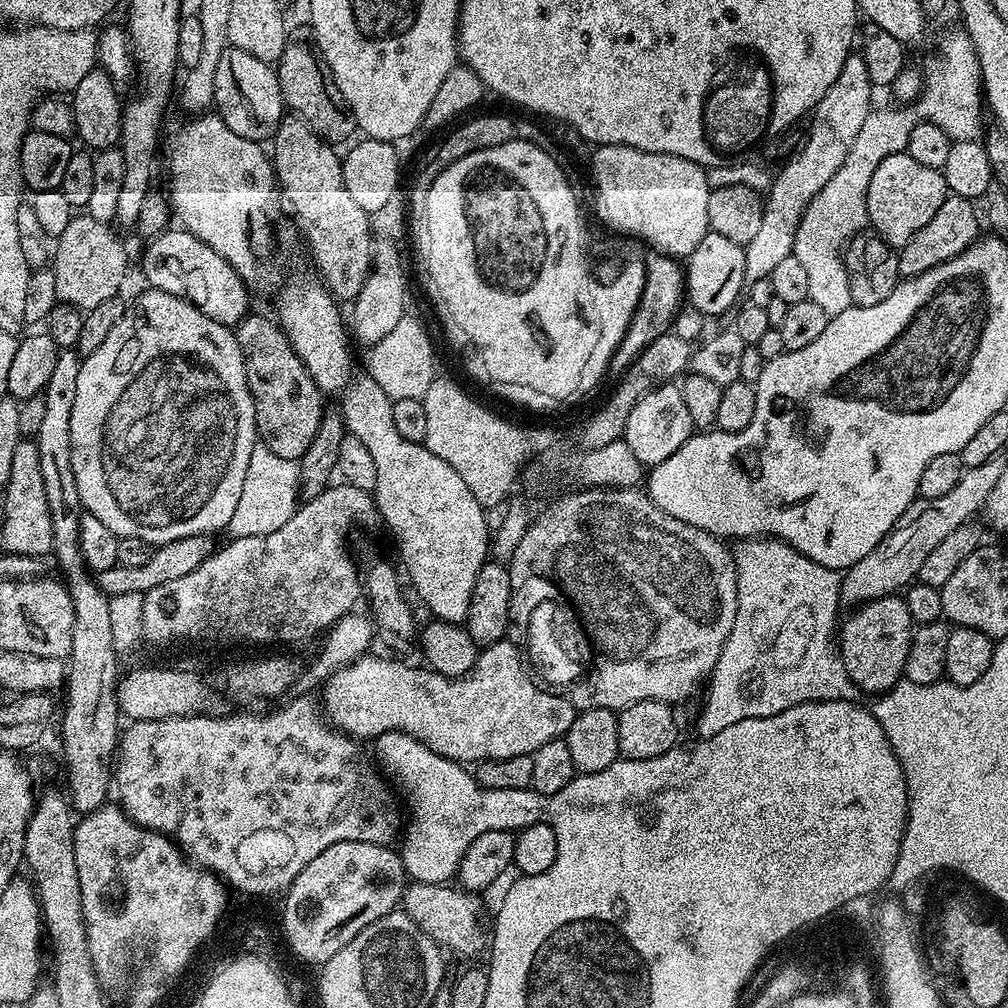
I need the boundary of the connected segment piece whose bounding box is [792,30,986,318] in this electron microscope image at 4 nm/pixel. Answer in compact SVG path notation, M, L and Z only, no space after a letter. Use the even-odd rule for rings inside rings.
M966 31L946 33L940 44L940 56L934 57L925 66L924 97L917 102L916 112L912 108L877 107L873 110L866 122L862 122L862 130L858 130L858 138L838 174L834 174L834 178L830 178L823 190L804 207L792 255L802 262L810 278L808 299L818 302L830 318L853 307L846 249L849 247L848 239L855 232L855 236L863 233L868 224L866 190L870 190L870 178L874 170L878 170L878 162L907 149L918 117L940 127L952 140L980 140L985 131L986 101L982 95L980 67L974 42L970 42Z

